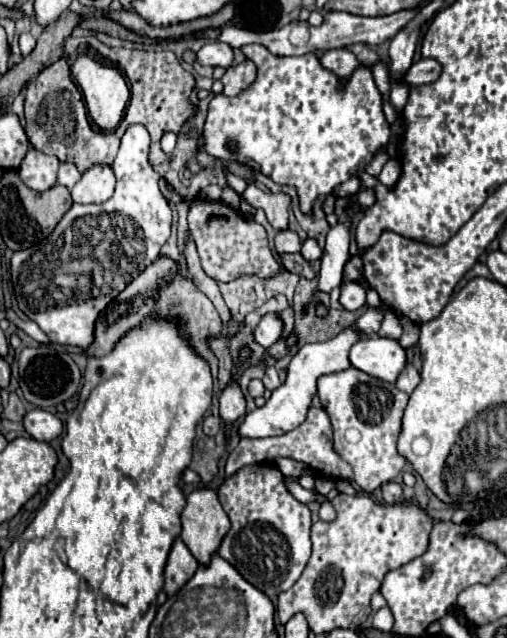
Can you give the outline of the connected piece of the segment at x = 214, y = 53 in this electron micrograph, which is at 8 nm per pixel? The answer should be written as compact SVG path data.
M211 42L197 50L197 62L201 66L223 66L229 68L233 62L233 48L223 42Z

